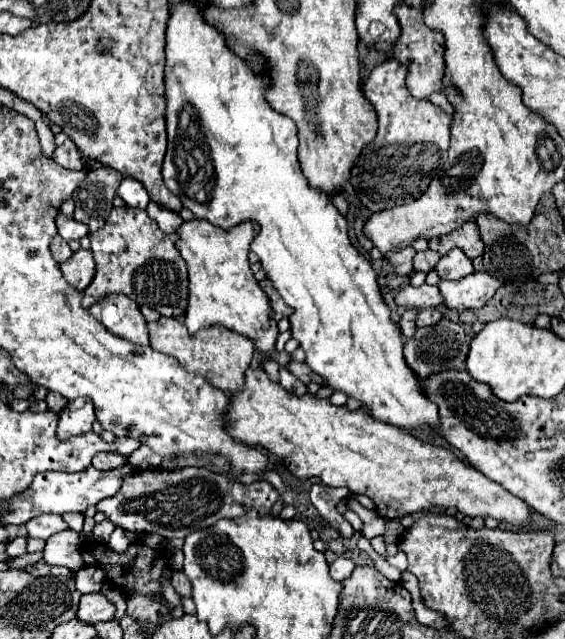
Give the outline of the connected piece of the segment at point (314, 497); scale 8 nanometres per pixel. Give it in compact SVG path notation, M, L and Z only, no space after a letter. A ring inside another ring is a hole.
M311 485L309 493L311 493L311 503L319 511L319 515L323 519L327 519L327 523L331 527L335 527L341 533L341 537L349 539L353 535L353 527L343 519L343 515L335 507L351 491L349 489L333 489L333 487L327 487L327 485Z

